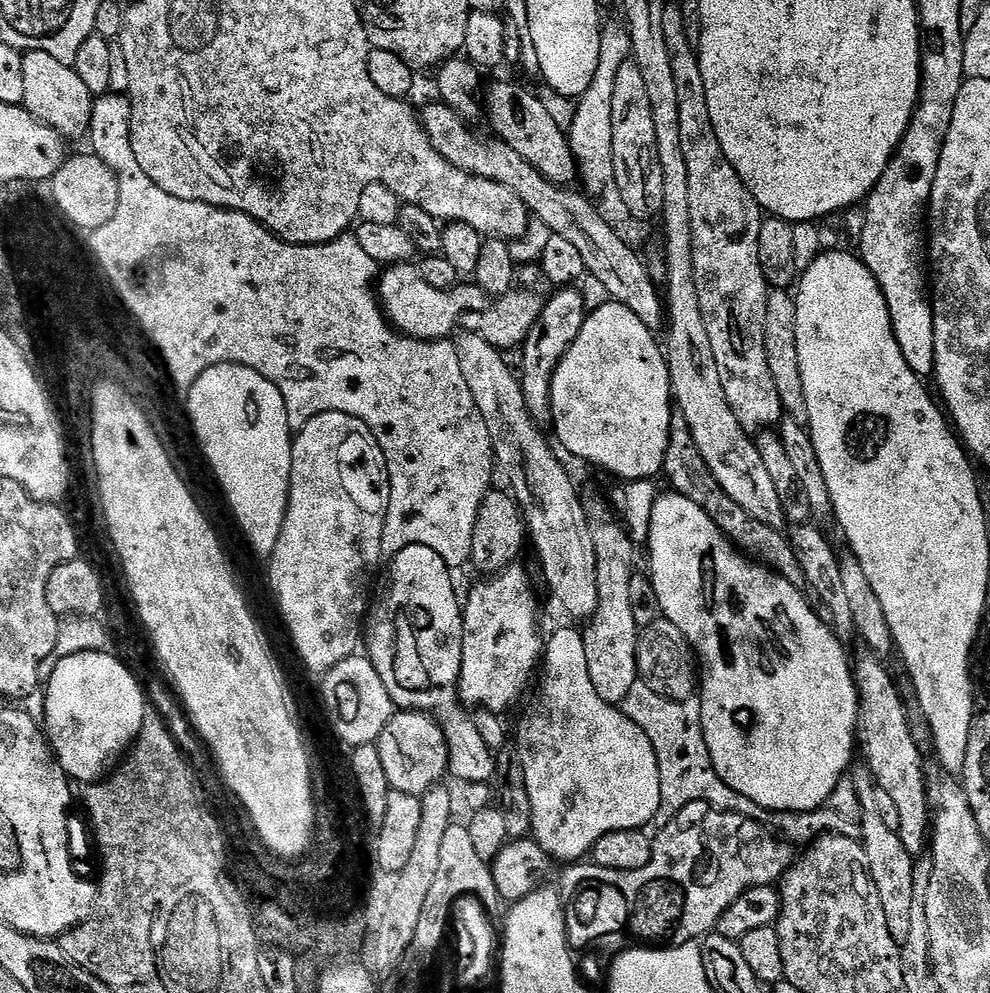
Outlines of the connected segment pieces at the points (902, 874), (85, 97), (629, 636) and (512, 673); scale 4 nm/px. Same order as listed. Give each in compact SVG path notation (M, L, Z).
M867 768L853 769L850 781L857 790L861 806L860 841L863 846L864 861L867 862L868 873L876 885L878 896L882 901L882 908L886 914L886 922L890 929L891 937L896 944L902 945L910 931L910 909L913 890L913 868L915 859L907 852L898 833L887 828L881 817L876 813L874 794L876 784L871 772Z
M25 52L22 57L23 107L34 114L34 118L65 138L76 136L79 132L81 135L87 129L88 119L92 116L94 95L82 82L73 65L58 62L56 58L50 58L50 54L41 52Z
M619 523L600 524L592 528L592 542L594 554L596 555L596 586L598 588L596 611L592 613L583 629L584 645L586 646L586 670L590 674L590 682L594 690L598 692L598 698L602 698L608 704L623 705L628 695L634 691L638 684L636 674L636 638L638 627L635 616L632 613L630 602L631 588L630 580L634 573L632 567L632 552L634 548L631 539Z
M519 563L509 565L500 572L489 575L481 584L468 592L462 604L462 635L460 637L460 679L458 695L465 705L480 704L487 711L504 714L519 698L528 679L537 671L542 660L542 636L536 625L536 596L532 593L532 580Z

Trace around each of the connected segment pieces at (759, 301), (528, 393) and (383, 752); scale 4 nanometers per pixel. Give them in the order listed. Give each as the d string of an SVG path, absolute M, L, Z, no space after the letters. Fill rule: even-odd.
M672 2L665 3L662 14L662 35L666 38L666 51L670 54L670 71L674 74L674 87L678 92L678 134L681 135L682 158L686 162L686 175L690 178L690 230L692 231L692 249L694 250L694 282L698 286L698 306L702 310L702 322L706 322L706 334L710 337L710 350L714 350L714 362L718 362L718 378L722 378L722 390L726 392L726 402L734 412L734 418L744 427L745 432L756 434L763 429L771 429L781 423L785 415L785 408L779 400L778 389L771 378L770 368L767 366L766 346L764 345L764 323L766 322L767 300L770 293L768 280L762 274L762 266L758 262L758 234L762 223L762 209L760 203L746 190L742 178L730 166L726 154L722 154L722 146L718 142L718 134L714 134L714 126L710 122L710 106L706 106L706 86L702 86L702 70L698 59L697 49L688 41L684 33L684 16L680 8Z
M561 287L552 293L554 293L552 297L549 295L545 299L544 309L538 314L538 320L534 322L518 352L520 355L520 368L518 367L520 386L524 391L528 408L540 426L547 425L552 414L552 408L549 407L552 374L561 357L574 342L574 338L578 338L578 330L582 330L586 315L583 294L575 287Z
M397 711L382 730L378 747L385 778L395 791L421 797L445 779L448 771L448 747L440 725L425 713Z

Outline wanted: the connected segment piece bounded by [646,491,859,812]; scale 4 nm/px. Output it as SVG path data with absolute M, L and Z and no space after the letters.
M669 491L667 495L657 495L650 514L650 530L646 545L648 564L652 567L650 579L663 619L678 626L678 630L682 630L682 634L692 645L698 657L699 667L702 669L702 679L698 684L698 700L700 696L698 715L713 770L722 782L726 782L726 786L750 798L750 802L769 808L771 812L812 812L816 808L825 807L829 803L832 792L842 781L845 775L843 772L847 773L853 767L852 751L856 752L858 748L856 723L859 718L859 694L856 693L853 669L844 654L842 648L844 646L840 638L825 623L821 613L815 607L812 609L808 605L803 596L805 593L801 589L794 587L772 568L739 551L735 544L725 538L722 530L718 530L710 514L702 510L702 506L694 506L690 498L680 496L674 491Z

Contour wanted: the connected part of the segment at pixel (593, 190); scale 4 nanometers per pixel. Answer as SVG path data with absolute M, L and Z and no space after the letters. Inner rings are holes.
M620 22L605 23L600 33L598 70L594 70L594 82L590 82L590 86L586 86L586 90L578 98L576 112L572 115L572 123L566 128L568 144L572 147L572 157L576 160L579 183L584 183L585 190L583 191L592 198L602 195L614 184L614 154L612 153L614 78L618 78L618 70L631 57L631 54L632 43L628 37L627 27Z

